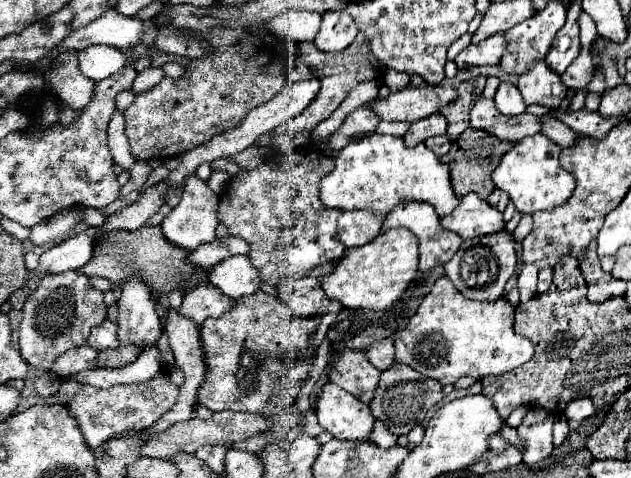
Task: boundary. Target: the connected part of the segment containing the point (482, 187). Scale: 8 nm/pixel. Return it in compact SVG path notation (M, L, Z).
M468 127L454 143L452 149L442 157L444 163L450 165L450 179L452 179L452 189L458 197L464 197L466 193L474 191L480 197L488 197L494 189L494 183L490 179L490 173L494 171L496 163L500 163L500 155L504 155L504 151L508 151L508 147L512 147L508 141L500 141L492 135L488 135L486 131L480 129L472 129Z

